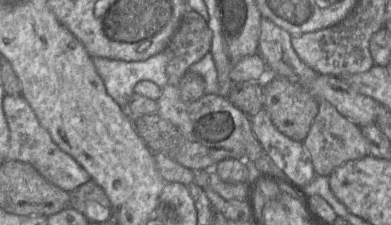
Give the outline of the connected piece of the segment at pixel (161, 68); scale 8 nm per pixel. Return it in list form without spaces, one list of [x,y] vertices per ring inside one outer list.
[[[162,51],[145,61],[123,61],[93,57],[95,69],[110,97],[127,113],[135,85],[142,80],[154,82],[161,89],[168,83],[168,57]]]

